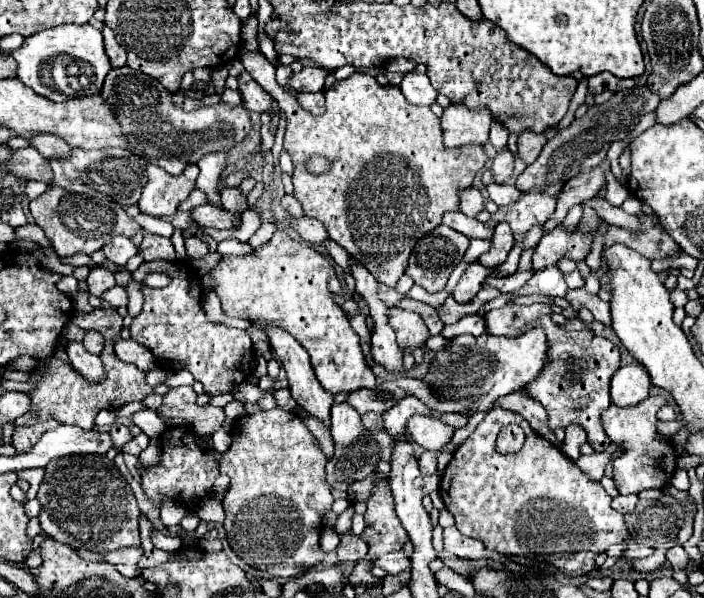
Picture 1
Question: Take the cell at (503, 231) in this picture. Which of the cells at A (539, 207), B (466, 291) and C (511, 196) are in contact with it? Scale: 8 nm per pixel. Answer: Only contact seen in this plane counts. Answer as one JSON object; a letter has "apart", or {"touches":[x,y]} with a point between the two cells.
{"A":{"touches":[509,227]},"B":{"touches":[483,265]},"C":"apart"}

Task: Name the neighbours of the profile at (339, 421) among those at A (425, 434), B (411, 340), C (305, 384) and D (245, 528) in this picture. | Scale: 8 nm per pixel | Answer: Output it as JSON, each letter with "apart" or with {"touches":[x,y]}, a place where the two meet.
{"A":"apart","B":"apart","C":{"touches":[330,415]},"D":{"touches":[325,475]}}

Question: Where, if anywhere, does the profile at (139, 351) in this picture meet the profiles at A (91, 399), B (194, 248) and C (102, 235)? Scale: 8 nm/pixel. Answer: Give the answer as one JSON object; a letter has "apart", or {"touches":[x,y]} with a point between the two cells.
{"A":{"touches":[126,361]},"B":"apart","C":"apart"}

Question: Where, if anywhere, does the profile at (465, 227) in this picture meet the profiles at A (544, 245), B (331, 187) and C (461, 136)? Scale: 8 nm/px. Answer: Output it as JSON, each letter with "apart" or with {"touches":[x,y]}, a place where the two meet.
{"A":"apart","B":{"touches":[448,211]},"C":"apart"}

